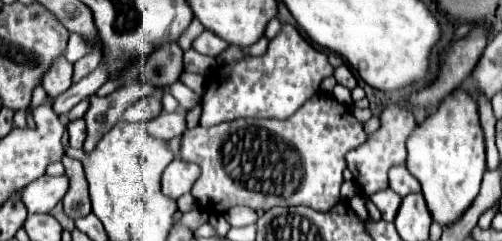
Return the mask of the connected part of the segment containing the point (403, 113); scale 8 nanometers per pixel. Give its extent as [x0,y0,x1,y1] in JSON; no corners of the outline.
[346,103,416,195]

